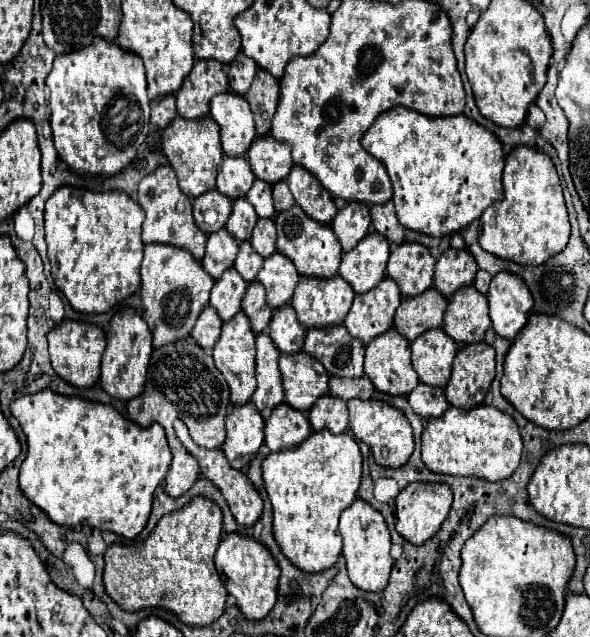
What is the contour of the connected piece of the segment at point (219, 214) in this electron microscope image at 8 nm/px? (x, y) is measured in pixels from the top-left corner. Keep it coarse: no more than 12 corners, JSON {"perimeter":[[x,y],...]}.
{"perimeter":[[211,189],[193,199],[199,229],[225,227],[233,201]]}

